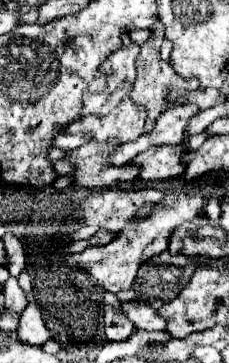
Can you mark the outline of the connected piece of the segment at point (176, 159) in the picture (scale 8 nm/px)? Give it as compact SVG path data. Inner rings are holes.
M184 143L148 147L134 159L134 163L142 167L140 179L160 181L160 179L180 177L184 173L184 161L182 161L184 153L188 153L188 145Z

